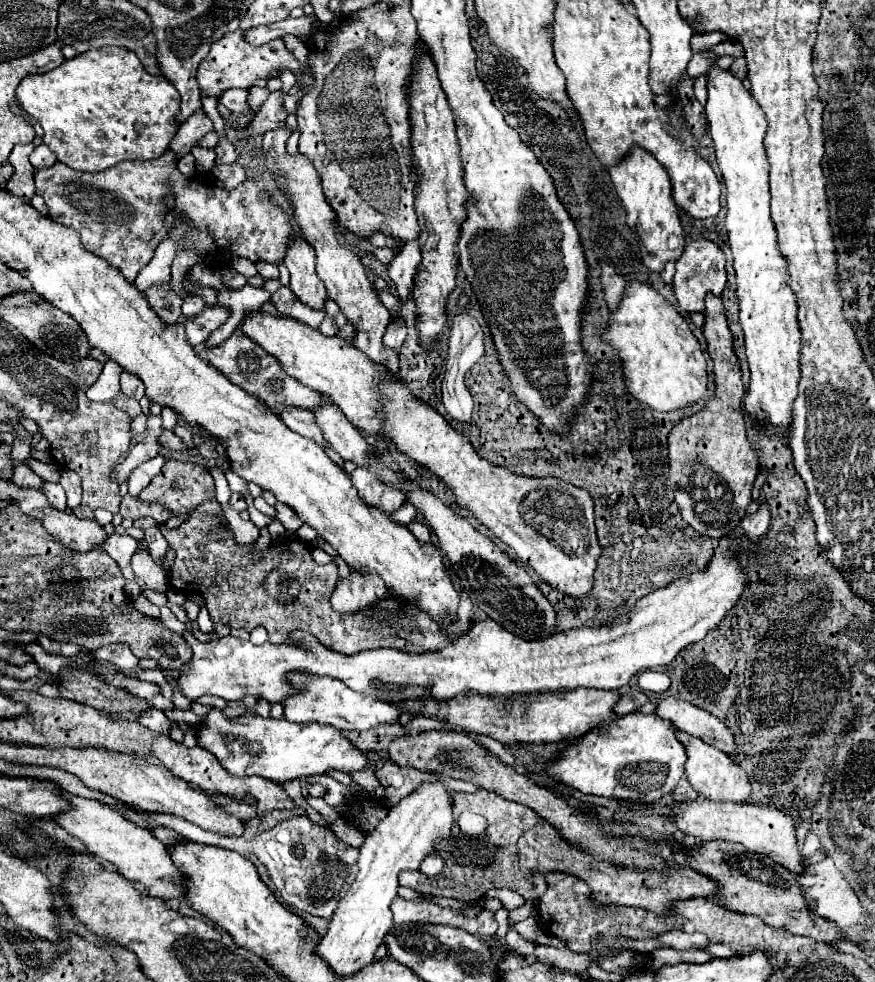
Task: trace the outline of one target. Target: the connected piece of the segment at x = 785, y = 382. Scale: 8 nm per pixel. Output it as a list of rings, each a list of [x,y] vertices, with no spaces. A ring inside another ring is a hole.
[[[711,66],[707,72],[707,104],[705,114],[709,122],[709,134],[715,142],[715,156],[719,170],[723,174],[723,182],[727,188],[727,216],[725,228],[729,236],[729,246],[733,252],[733,268],[737,282],[737,298],[739,298],[739,324],[745,332],[745,354],[749,360],[751,382],[745,396],[745,410],[751,418],[755,418],[761,426],[777,426],[783,432],[789,432],[791,424],[791,404],[795,400],[797,382],[799,382],[799,326],[797,326],[797,302],[787,286],[787,260],[779,252],[777,230],[769,214],[769,162],[763,146],[763,136],[767,132],[767,120],[755,98],[745,90],[741,80],[737,80],[729,70],[721,70]]]

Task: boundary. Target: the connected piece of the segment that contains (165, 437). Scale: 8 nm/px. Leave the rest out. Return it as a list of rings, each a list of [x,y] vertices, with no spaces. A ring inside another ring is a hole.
[[[163,428],[161,436],[159,436],[159,442],[167,450],[187,450],[187,444],[179,436],[175,436],[175,432],[171,432],[167,428]]]

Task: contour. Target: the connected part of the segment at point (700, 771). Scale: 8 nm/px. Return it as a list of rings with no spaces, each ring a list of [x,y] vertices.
[[[681,730],[677,732],[677,738],[685,744],[685,750],[689,756],[685,762],[685,774],[687,774],[687,780],[695,792],[699,792],[703,798],[715,800],[715,802],[721,802],[721,800],[745,802],[751,796],[753,790],[751,790],[751,784],[747,780],[747,772],[739,764],[735,764],[735,760],[731,756],[723,754],[721,750],[717,750],[717,748],[705,744],[703,740],[689,736]]]

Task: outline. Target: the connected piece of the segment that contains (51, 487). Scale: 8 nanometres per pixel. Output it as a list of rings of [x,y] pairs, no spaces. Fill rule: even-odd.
[[[45,480],[39,490],[43,492],[43,496],[49,500],[49,504],[51,504],[53,508],[63,510],[63,488],[61,488],[61,484],[47,482],[47,480]]]

